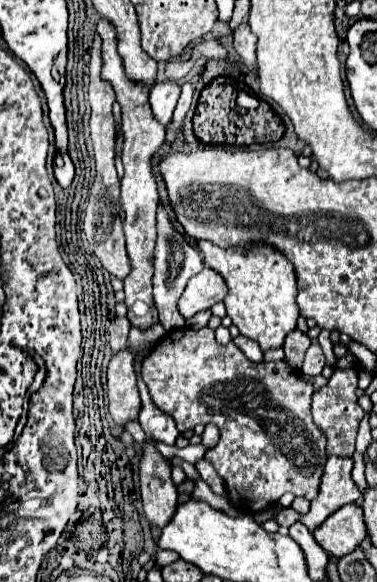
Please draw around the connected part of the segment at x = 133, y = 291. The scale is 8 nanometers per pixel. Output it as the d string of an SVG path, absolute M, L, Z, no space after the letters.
M101 19L97 25L97 33L103 39L103 71L101 77L107 79L115 93L117 101L123 109L123 133L125 133L125 147L123 147L123 165L125 175L121 181L120 207L125 211L125 237L127 237L127 253L131 259L131 273L125 277L125 305L129 309L127 319L131 325L139 329L147 329L153 323L157 323L157 309L151 295L151 277L153 277L153 265L151 255L155 247L155 211L159 203L157 195L157 181L153 175L153 155L161 149L165 141L165 127L153 117L151 107L147 105L147 89L131 83L123 71L121 57L117 53L117 39L115 29Z

